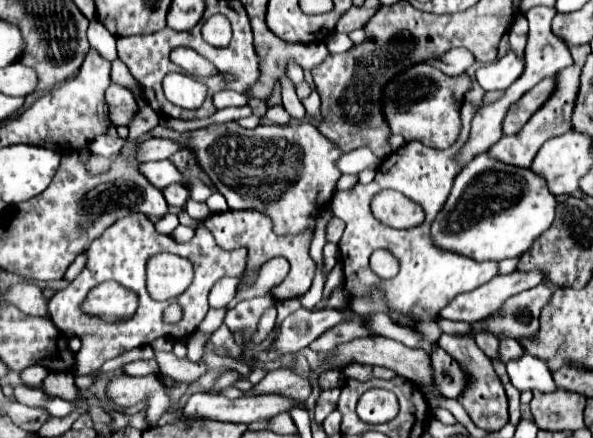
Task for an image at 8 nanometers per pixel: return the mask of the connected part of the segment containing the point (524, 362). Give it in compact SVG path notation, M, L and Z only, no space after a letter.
M524 353L518 361L510 361L506 367L508 367L510 381L518 391L550 393L550 391L556 389L556 383L552 379L550 369L538 357Z

